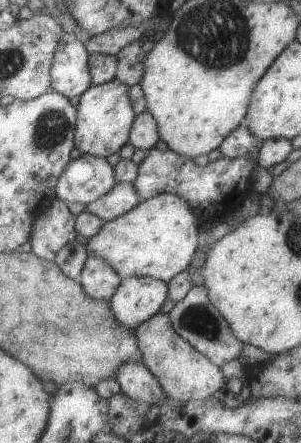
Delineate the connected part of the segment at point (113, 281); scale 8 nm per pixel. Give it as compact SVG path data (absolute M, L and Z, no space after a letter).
M90 255L82 273L82 287L94 299L110 300L119 288L120 277L116 271L104 263L104 259Z

